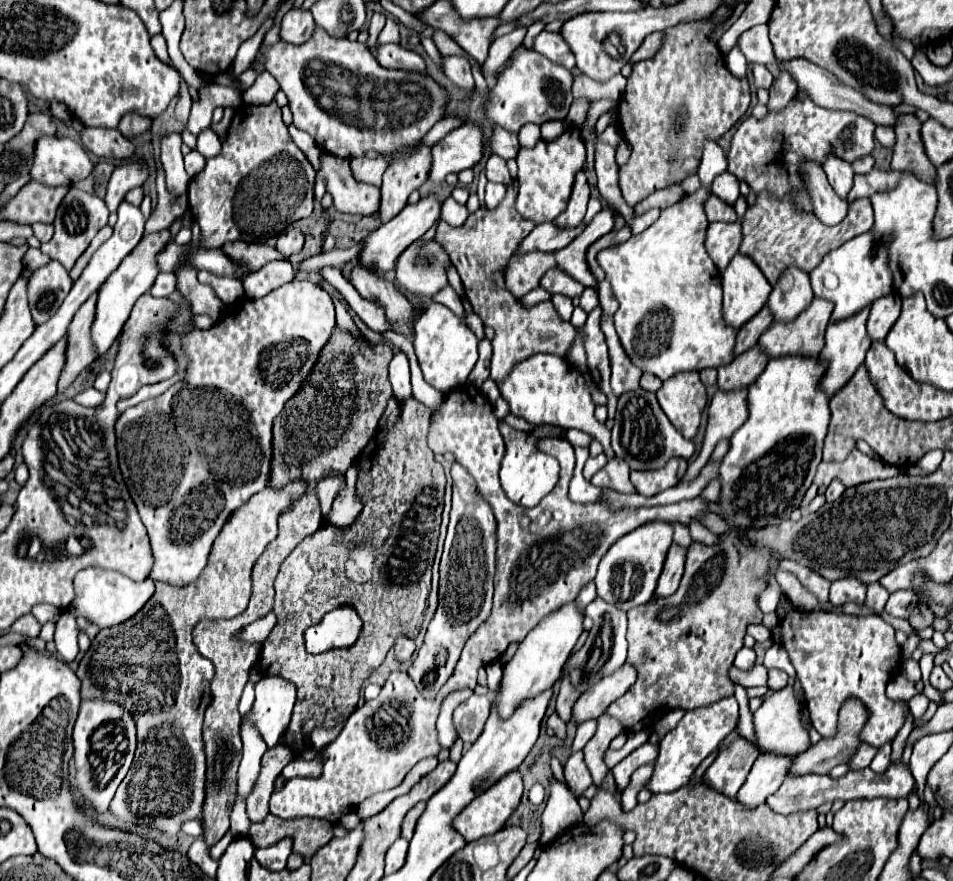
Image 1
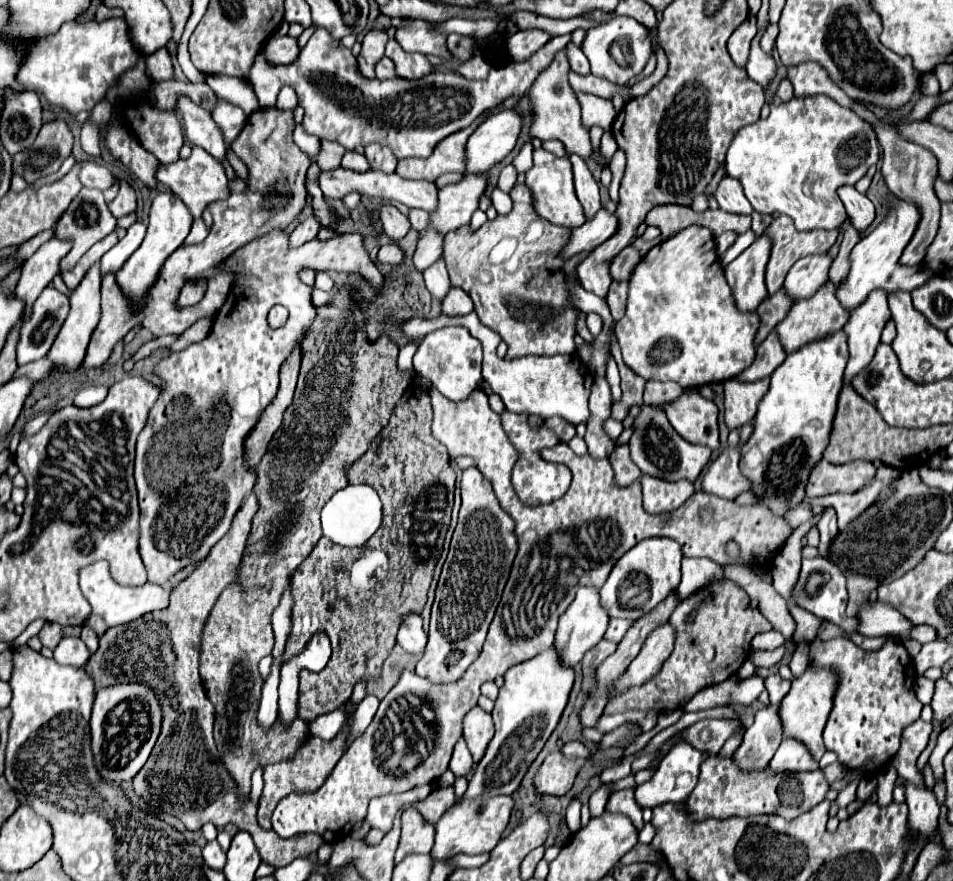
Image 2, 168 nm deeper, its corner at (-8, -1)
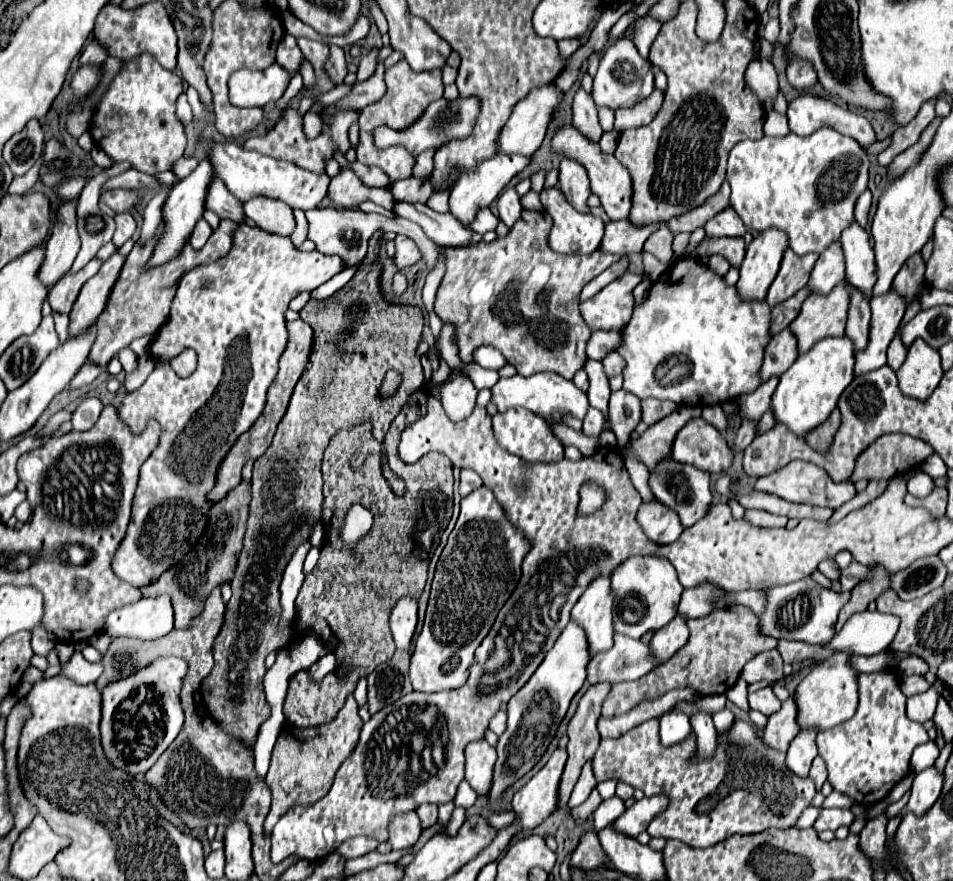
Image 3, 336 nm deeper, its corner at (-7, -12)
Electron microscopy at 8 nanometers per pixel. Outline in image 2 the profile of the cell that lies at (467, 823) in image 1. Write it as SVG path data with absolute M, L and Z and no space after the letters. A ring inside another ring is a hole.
M493 796L485 802L463 798L455 802L435 824L435 844L431 848L431 858L435 862L443 862L457 854L481 854L491 852L497 842L501 840L503 830L507 828L509 816L513 810L513 798L511 796Z

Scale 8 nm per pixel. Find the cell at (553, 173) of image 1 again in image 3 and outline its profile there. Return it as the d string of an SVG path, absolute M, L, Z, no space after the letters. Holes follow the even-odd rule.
M544 187L540 201L554 223L550 229L550 247L558 253L592 253L604 235L604 221L584 215L570 207L558 187Z

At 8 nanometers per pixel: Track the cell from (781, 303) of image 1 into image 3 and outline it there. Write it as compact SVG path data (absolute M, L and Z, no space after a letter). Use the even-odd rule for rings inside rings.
M834 243L834 247L820 253L820 257L818 257L818 261L816 261L816 265L810 273L810 279L808 279L806 287L812 293L826 295L842 279L844 279L844 253L842 253L840 243Z

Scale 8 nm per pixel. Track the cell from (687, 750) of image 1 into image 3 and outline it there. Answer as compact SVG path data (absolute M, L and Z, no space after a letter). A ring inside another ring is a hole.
M656 793L650 797L642 797L640 801L636 801L630 809L626 809L626 813L622 817L618 817L616 827L630 835L630 837L638 837L638 833L646 831L646 827L650 825L650 821L662 813L664 807L668 807L670 799L664 793Z

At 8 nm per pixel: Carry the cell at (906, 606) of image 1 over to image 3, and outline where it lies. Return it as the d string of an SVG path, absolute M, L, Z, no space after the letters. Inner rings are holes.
M812 577L788 583L788 585L780 585L780 587L770 587L766 589L768 595L768 607L764 611L764 615L760 617L762 623L762 631L766 631L766 635L774 637L774 639L798 639L798 641L806 641L806 643L828 643L834 635L836 635L836 621L838 621L838 613L846 603L846 593L838 593L834 589L826 589L820 583L816 583Z

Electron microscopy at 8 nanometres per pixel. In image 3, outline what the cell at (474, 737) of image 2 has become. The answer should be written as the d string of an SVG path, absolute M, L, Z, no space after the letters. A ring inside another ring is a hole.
M478 739L466 745L466 781L480 795L488 795L492 783L492 769L496 763L496 749Z

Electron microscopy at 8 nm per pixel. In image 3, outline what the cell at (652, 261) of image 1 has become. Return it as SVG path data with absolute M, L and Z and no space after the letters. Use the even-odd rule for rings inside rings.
M680 257L674 265L670 265L668 273L662 273L650 287L650 291L646 293L646 299L634 307L634 313L632 313L632 319L628 321L628 325L620 331L620 347L618 347L618 353L622 355L622 359L626 361L626 367L624 367L624 385L622 389L634 393L636 397L640 399L646 399L646 397L656 397L656 399L670 399L670 401L676 401L678 405L698 405L698 407L706 407L706 405L716 405L716 403L726 403L726 401L732 401L736 399L738 395L744 395L744 393L750 393L754 391L758 385L760 385L760 377L758 377L758 369L762 365L762 355L764 355L764 347L766 347L766 341L770 341L770 335L768 335L768 325L770 325L770 307L766 301L742 301L738 295L736 295L736 287L730 287L724 283L724 279L720 275L716 275L708 265L700 263L698 257Z

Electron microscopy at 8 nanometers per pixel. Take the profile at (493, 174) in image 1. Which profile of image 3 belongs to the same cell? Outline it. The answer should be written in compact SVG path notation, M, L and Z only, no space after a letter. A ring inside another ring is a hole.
M508 187L508 189L498 197L498 217L500 217L508 227L512 227L512 225L518 221L520 211L522 211L520 197L518 197L518 193L516 193L514 187Z

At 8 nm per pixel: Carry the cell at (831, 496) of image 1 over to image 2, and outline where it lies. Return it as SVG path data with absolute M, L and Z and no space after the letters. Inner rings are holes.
M827 508L827 510L825 510L825 514L823 514L823 518L819 520L817 528L819 528L819 536L821 536L819 554L821 554L825 560L829 560L829 556L827 556L829 544L831 544L831 540L835 540L835 536L839 534L839 530L837 530L837 516L835 516L835 510L833 510L833 508Z

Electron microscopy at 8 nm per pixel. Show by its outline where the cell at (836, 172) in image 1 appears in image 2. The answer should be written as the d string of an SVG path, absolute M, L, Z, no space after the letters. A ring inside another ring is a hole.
M855 186L839 188L839 198L845 204L851 226L857 228L859 234L863 234L869 228L869 224L873 222L873 218L875 218L875 206L871 204L871 200L867 196L859 194L855 190Z

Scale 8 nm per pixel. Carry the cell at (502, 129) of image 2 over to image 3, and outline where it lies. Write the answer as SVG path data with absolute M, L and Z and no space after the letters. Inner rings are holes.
M546 85L546 87L540 87L540 89L530 91L530 95L528 95L526 99L522 99L522 101L514 107L508 123L500 129L500 133L498 133L498 143L496 143L496 145L498 145L498 151L496 151L496 153L530 157L530 155L540 147L540 143L542 143L542 139L544 139L544 135L546 135L546 127L548 127L550 115L552 115L552 111L558 107L558 103L560 103L560 91L558 91L556 87Z

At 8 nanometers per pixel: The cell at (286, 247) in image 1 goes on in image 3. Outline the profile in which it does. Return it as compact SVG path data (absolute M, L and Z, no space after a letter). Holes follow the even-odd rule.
M294 211L294 217L296 217L296 229L290 235L290 239L292 239L292 243L296 247L300 247L306 241L306 237L308 237L308 221L306 221L302 211Z

